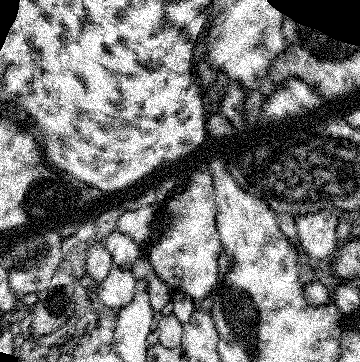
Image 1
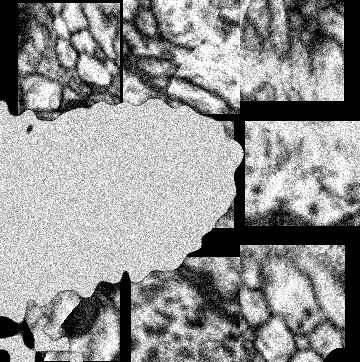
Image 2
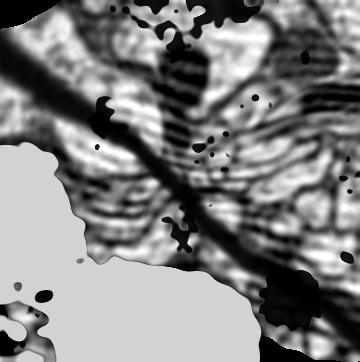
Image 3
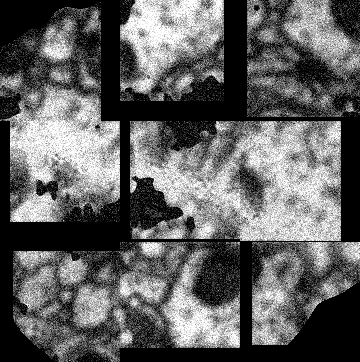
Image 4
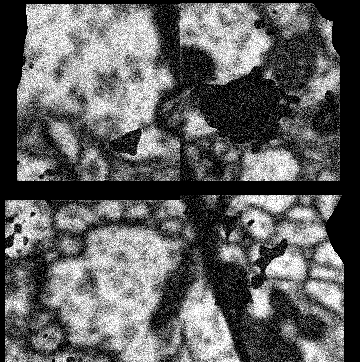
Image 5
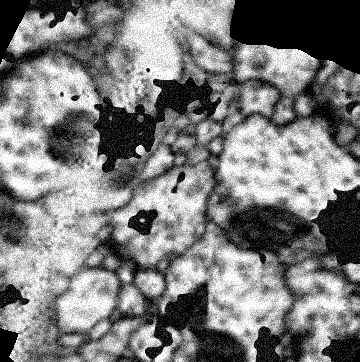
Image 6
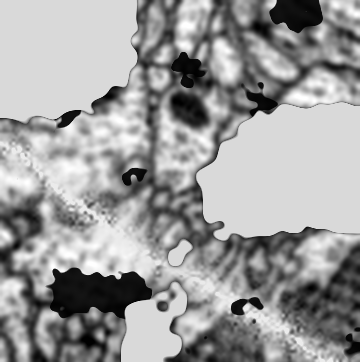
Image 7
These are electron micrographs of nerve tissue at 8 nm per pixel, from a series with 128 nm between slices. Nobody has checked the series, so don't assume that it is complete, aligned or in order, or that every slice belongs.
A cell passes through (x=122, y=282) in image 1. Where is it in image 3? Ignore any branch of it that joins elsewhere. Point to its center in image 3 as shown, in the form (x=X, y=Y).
(x=266, y=150)

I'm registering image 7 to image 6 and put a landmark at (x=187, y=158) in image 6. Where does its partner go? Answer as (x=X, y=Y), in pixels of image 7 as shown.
(x=189, y=196)

